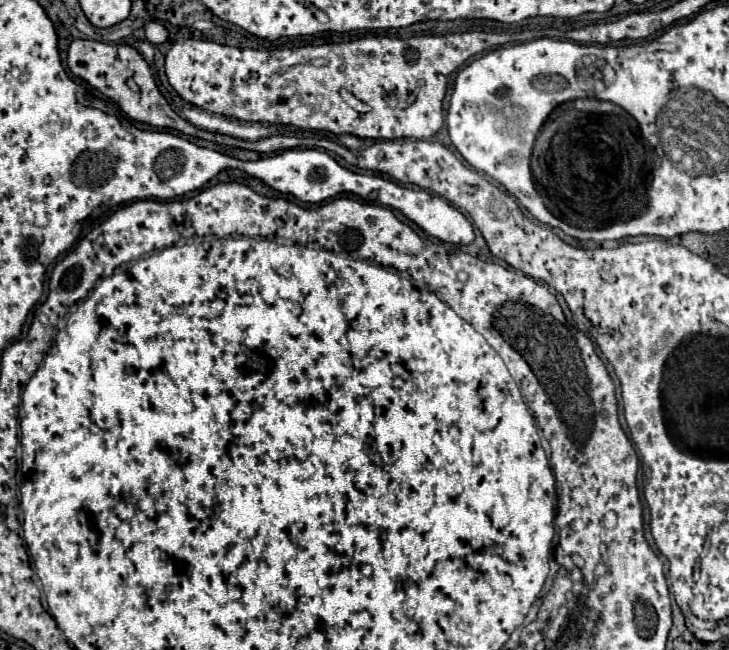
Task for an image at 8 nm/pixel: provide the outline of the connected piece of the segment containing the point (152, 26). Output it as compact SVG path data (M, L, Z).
M149 22L147 26L145 26L145 36L147 36L147 40L151 42L151 44L163 44L165 40L167 40L167 28L163 26L163 24L159 24L159 22Z

